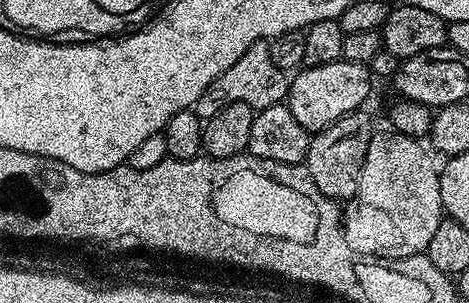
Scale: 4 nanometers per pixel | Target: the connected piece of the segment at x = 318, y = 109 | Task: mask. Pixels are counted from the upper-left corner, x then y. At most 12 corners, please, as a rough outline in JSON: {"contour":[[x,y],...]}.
{"contour":[[340,59],[300,68],[285,104],[314,135],[362,110],[371,70]]}

